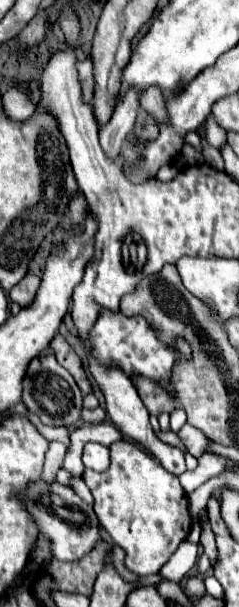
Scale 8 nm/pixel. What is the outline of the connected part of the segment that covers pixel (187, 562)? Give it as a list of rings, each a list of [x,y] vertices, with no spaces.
[[[182,541],[176,549],[176,553],[170,557],[170,561],[166,563],[166,567],[160,569],[160,577],[168,577],[178,583],[194,565],[196,565],[196,559],[198,559],[198,545],[196,543],[188,543],[188,541]]]

